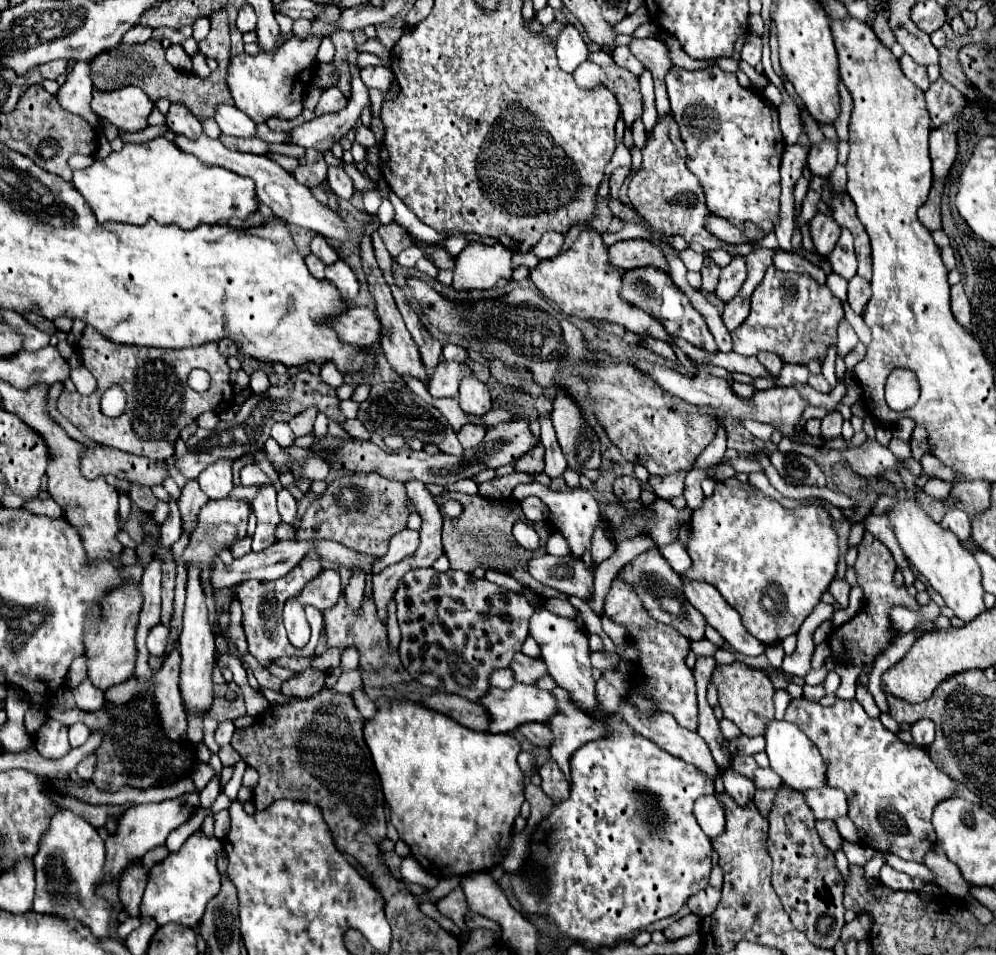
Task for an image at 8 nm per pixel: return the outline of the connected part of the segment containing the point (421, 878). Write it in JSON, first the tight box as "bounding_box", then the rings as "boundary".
{"bounding_box":[400,857,438,889],"boundary":[[[406,857],[406,859],[402,861],[400,873],[402,873],[402,879],[404,879],[404,881],[422,885],[422,887],[426,887],[426,889],[434,889],[434,887],[438,885],[438,879],[432,879],[432,877],[416,863],[416,859],[412,859],[412,857]]]}

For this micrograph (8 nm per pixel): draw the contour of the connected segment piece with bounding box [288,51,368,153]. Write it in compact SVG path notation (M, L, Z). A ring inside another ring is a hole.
M352 51L348 55L347 61L351 74L351 98L348 105L332 115L320 115L314 117L312 121L306 121L290 131L290 141L292 145L298 147L314 147L320 153L328 153L334 143L338 143L360 119L360 113L364 105L368 105L368 87L364 87L360 79L359 68L357 67L357 51Z

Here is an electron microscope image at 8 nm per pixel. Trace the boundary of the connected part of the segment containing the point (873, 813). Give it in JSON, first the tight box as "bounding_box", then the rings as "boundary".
{"bounding_box":[784,697,980,863],"boundary":[[[804,697],[792,699],[784,719],[796,723],[818,747],[828,767],[828,785],[846,793],[848,817],[858,827],[860,841],[876,851],[888,851],[906,861],[922,863],[926,851],[936,843],[930,821],[934,807],[954,795],[980,803],[964,785],[948,779],[932,763],[926,749],[902,743],[878,719],[868,717],[856,699],[838,699],[832,707],[810,703]]]}

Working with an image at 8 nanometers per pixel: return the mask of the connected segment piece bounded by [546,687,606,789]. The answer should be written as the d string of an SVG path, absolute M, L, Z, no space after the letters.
M556 687L552 691L552 695L556 697L558 711L546 723L550 727L550 731L554 733L552 745L548 749L550 749L550 755L554 757L554 761L558 763L560 771L564 773L564 777L569 782L571 789L572 780L570 767L568 767L570 755L578 747L582 747L584 743L594 741L598 737L604 737L606 729L600 723L596 723L592 717L588 717L586 713L582 713L580 709L576 709L572 703L568 703L570 699L568 699L568 693L564 689Z

